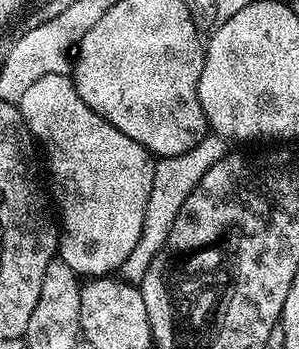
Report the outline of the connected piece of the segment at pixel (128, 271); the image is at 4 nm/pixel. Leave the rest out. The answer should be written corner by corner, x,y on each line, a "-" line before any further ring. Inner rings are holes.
207,133
195,147
188,149
188,153
180,153
167,159
159,158
155,162
152,193
148,197
148,209
144,213
144,229
140,233
140,241
136,241
136,249
132,249
132,253
122,262
120,268
121,278
127,283
141,284
144,273
148,273
148,265
152,265
156,253
160,253
170,226
176,221
184,201
188,201
192,189
200,185
204,173
208,173
208,169
212,169
212,165
216,165
216,161
223,159
227,153
227,140
218,134

